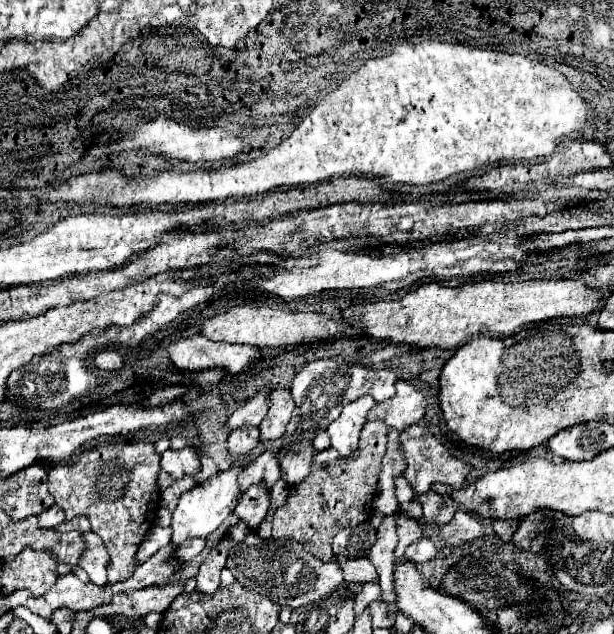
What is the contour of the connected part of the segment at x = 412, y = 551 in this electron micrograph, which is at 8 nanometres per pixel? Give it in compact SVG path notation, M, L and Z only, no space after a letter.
M422 537L422 539L414 541L414 543L406 549L404 559L406 559L406 561L412 561L412 563L424 563L424 561L430 561L434 555L436 555L434 543L432 543L430 539Z

